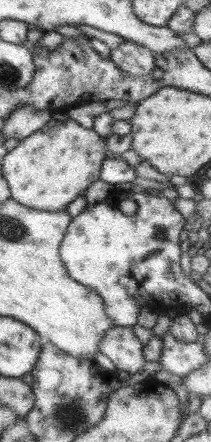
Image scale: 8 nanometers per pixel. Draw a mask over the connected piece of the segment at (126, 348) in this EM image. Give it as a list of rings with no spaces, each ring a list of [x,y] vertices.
[[[115,324],[105,333],[98,350],[113,361],[117,370],[133,375],[141,373],[146,363],[143,347],[144,344],[135,336],[132,327]]]

